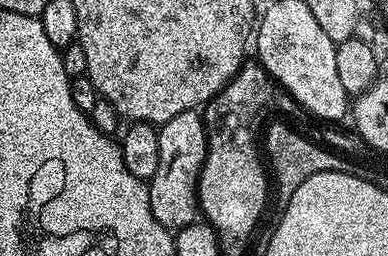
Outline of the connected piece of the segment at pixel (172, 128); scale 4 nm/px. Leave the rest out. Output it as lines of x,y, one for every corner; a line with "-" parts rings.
197,110
179,112
179,116
171,116
171,120
160,123
157,136
159,166
147,182
151,212
163,228
176,232
199,218
197,181
205,163
204,117

